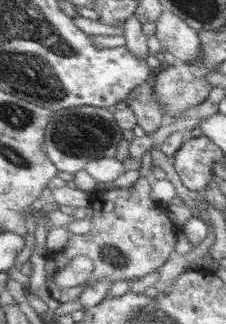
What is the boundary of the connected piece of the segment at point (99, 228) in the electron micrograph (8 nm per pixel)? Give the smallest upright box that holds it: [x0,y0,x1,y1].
[48,178,182,302]

